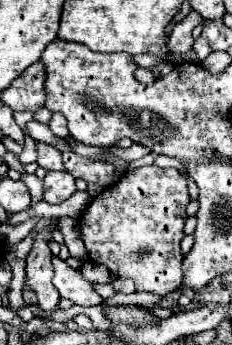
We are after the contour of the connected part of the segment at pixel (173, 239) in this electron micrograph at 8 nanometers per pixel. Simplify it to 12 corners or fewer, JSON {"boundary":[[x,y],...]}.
{"boundary":[[142,166],[78,218],[88,258],[136,292],[182,286],[188,186]]}

